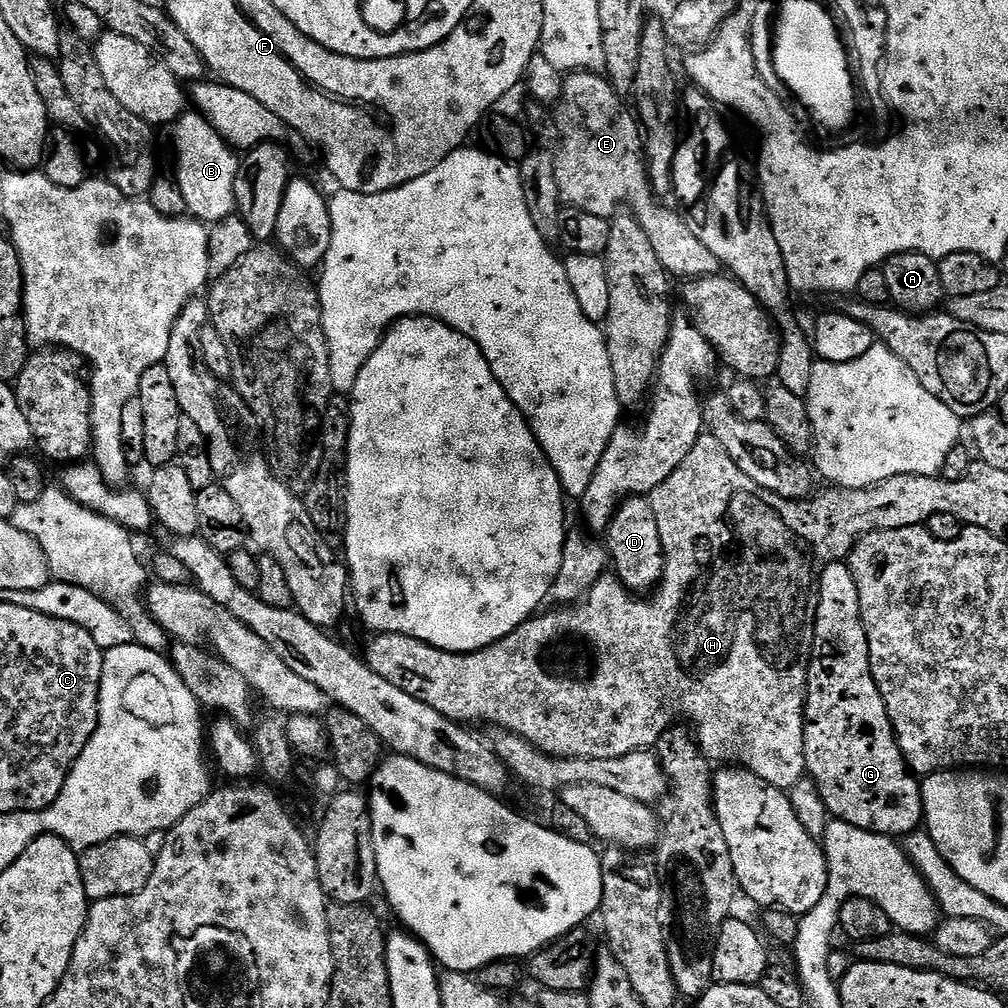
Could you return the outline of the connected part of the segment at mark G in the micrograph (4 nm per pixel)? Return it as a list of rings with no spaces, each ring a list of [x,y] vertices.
[[[844,562],[822,568],[818,577],[816,629],[812,658],[808,662],[808,695],[804,698],[804,757],[808,763],[807,775],[818,786],[822,802],[826,802],[835,819],[893,838],[907,837],[921,827],[924,818],[922,784],[900,753],[896,732],[872,677],[866,630],[860,617],[858,586]]]

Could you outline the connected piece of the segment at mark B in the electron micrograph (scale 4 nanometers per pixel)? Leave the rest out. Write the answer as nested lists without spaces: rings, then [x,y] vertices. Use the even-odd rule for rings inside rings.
[[[196,110],[185,111],[171,125],[172,148],[176,151],[174,179],[186,198],[188,212],[195,219],[211,226],[236,211],[234,186],[240,173],[241,157],[237,149],[219,136],[218,130]]]

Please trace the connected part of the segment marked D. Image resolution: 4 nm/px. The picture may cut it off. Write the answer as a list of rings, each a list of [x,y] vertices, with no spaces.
[[[629,496],[621,502],[606,533],[606,547],[614,575],[629,592],[648,594],[659,585],[664,577],[664,547],[658,534],[658,518],[652,509],[651,499]]]

